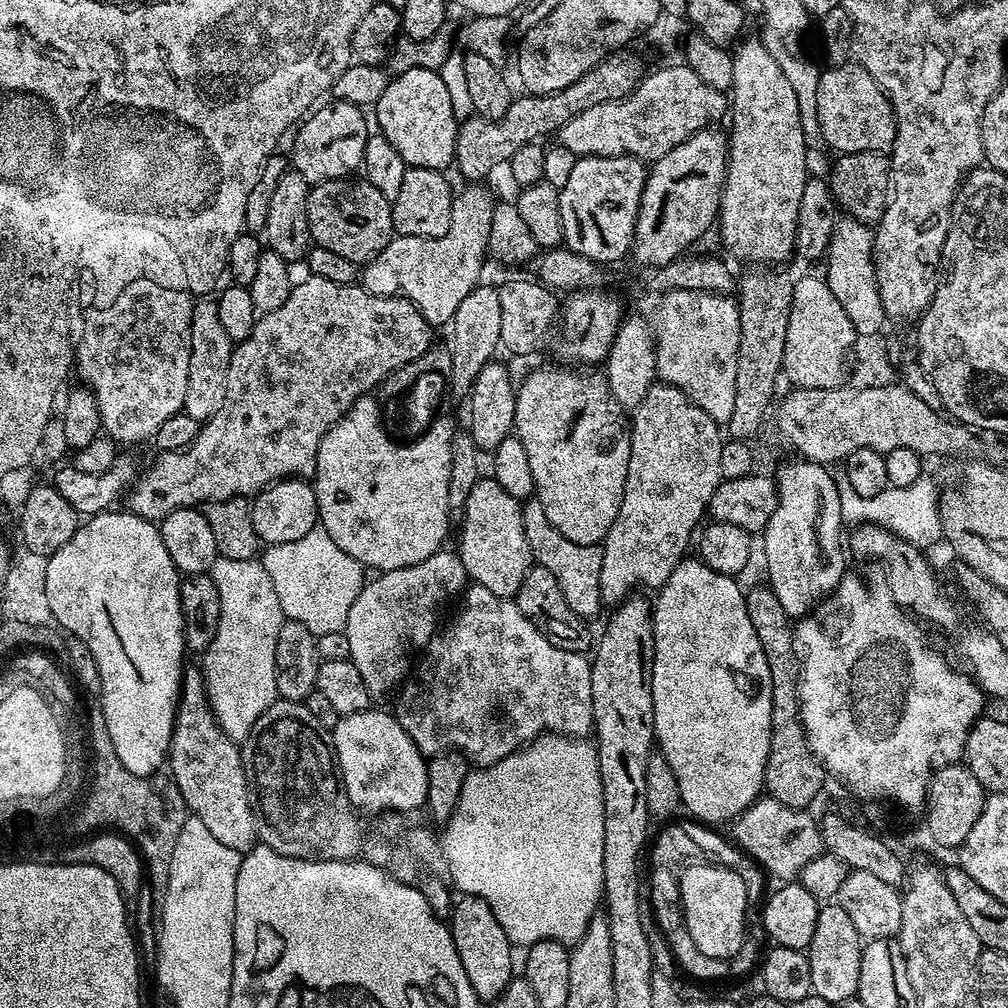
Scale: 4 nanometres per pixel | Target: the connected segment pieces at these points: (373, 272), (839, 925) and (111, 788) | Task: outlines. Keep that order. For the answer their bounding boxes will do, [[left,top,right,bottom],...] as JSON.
[[362,186,494,326],[806,903,864,1006],[84,710,189,906]]

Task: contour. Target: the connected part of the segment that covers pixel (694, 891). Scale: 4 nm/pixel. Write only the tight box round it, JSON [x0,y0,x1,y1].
[679,862,750,961]

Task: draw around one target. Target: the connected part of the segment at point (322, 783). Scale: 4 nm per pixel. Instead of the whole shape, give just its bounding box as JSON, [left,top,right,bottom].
[242,699,362,860]

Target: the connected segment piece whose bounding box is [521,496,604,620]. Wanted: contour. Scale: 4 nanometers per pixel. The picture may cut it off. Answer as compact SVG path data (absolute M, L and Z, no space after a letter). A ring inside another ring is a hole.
M536 497L528 498L522 506L523 529L526 530L526 538L531 546L535 563L543 571L552 574L562 587L562 594L570 605L570 610L585 620L591 620L601 609L604 603L601 598L600 574L603 549L597 544L582 546L580 543L571 542L564 534L558 533L550 520L546 518L546 512Z

